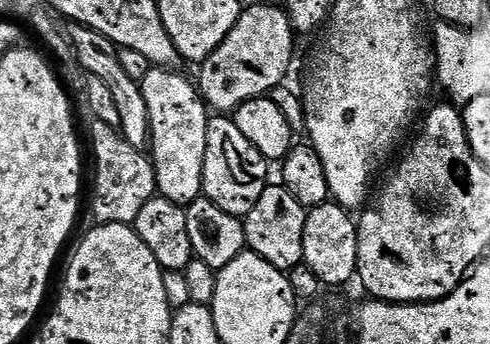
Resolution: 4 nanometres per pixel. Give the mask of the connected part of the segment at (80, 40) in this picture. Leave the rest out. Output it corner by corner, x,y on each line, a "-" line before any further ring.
70,23
67,28
67,40
73,43
73,52
77,55
77,60
81,63
81,68
85,74
99,78
111,90
112,98
116,109
119,110
119,129
121,136
131,146
145,150
150,147
149,142
149,115
147,114
147,102
143,102
143,90
140,83
135,78
130,78
123,66
119,63
119,49
112,44
103,34
91,30
82,24

